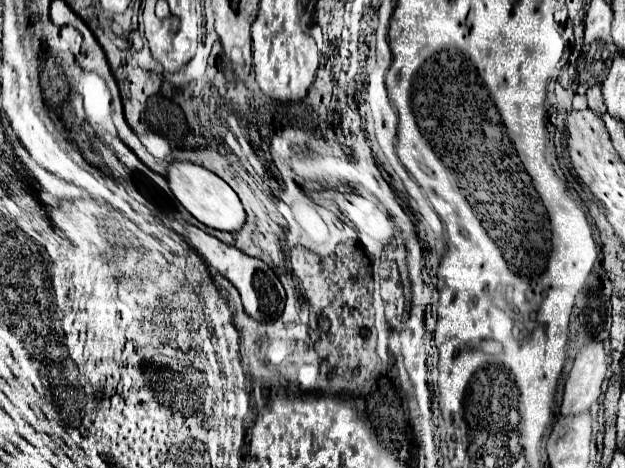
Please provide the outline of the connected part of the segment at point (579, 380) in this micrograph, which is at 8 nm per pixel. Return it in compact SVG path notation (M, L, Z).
M591 342L583 346L573 362L569 378L565 382L561 414L581 414L587 412L601 396L601 384L607 372L607 360L603 344Z

